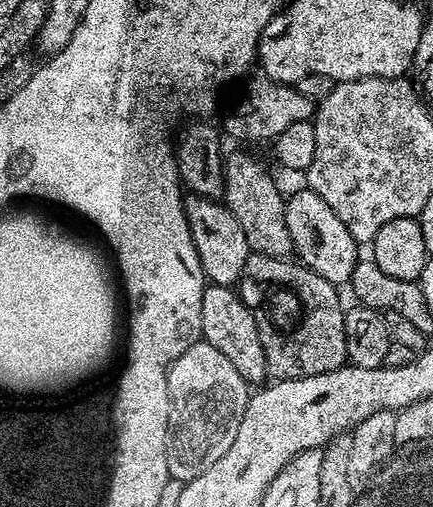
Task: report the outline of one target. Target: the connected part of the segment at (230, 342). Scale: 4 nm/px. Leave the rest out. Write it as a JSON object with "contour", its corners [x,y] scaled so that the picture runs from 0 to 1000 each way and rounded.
{"contour":[[[485,560],[476,566],[462,596],[462,643],[464,669],[499,682],[499,690],[508,690],[508,698],[517,698],[517,706],[527,706],[527,714],[536,714],[536,722],[554,730],[554,738],[570,753],[596,761],[617,748],[610,682],[600,682],[600,659],[591,651],[587,617],[538,566],[520,568],[506,560]]]}

